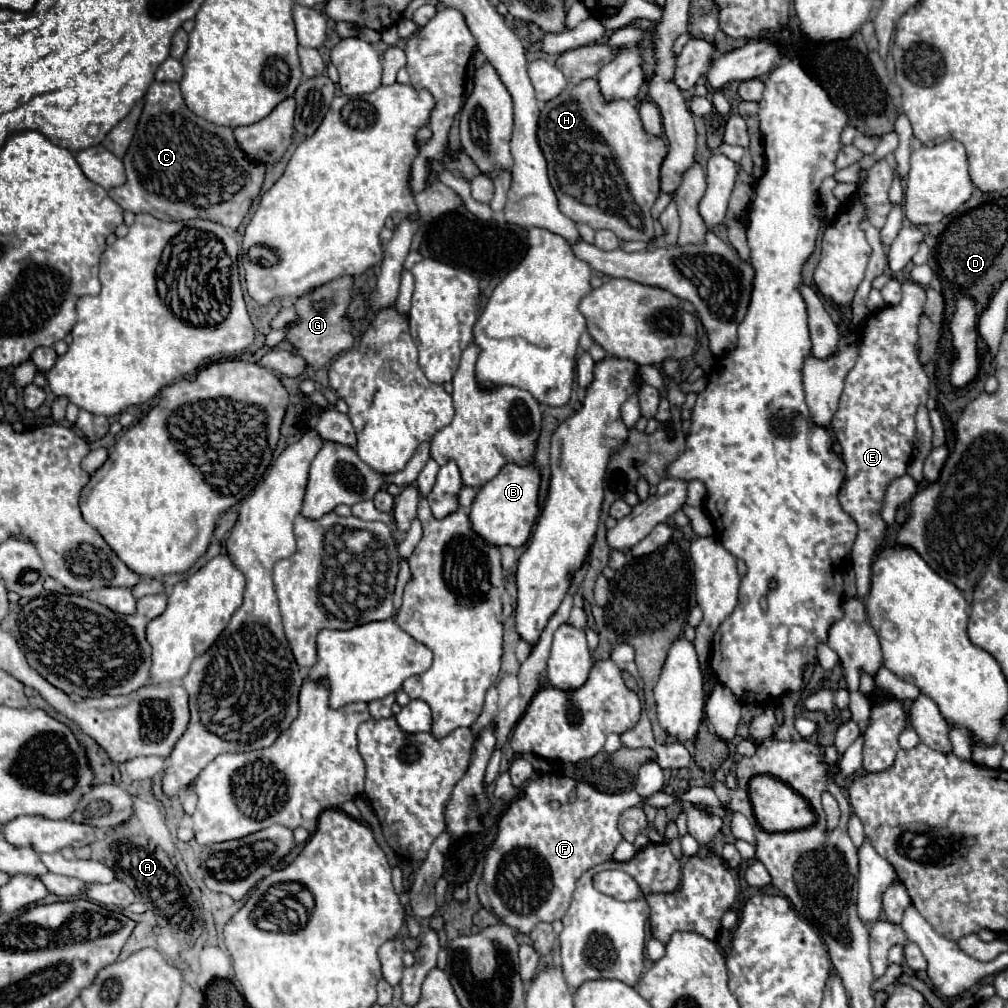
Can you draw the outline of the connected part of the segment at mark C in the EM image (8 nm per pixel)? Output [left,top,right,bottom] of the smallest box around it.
[108,81,268,231]

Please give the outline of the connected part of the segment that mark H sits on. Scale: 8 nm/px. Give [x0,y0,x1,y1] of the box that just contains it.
[538,79,668,241]

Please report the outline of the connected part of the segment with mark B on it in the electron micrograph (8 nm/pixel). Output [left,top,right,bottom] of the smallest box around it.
[470,463,540,547]

